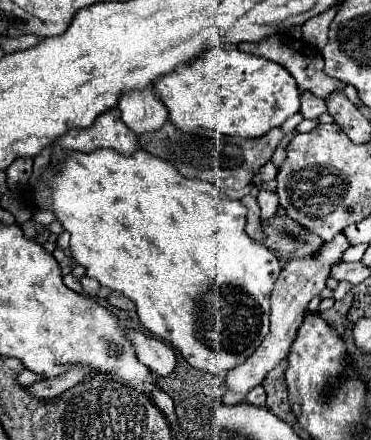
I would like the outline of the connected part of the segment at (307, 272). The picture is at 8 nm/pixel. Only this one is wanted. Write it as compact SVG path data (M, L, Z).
M338 234L332 242L324 242L324 246L320 248L320 254L316 254L314 258L310 260L296 260L296 262L288 262L274 288L272 288L272 294L270 294L270 302L272 302L272 322L270 322L270 332L268 336L262 340L262 344L256 348L256 352L240 366L232 368L226 376L226 386L228 390L232 392L238 392L242 396L246 396L254 386L260 386L266 378L266 374L276 366L280 364L286 356L288 356L288 350L290 350L290 344L294 342L296 338L296 330L302 322L302 316L308 308L308 302L320 294L326 286L326 280L328 280L328 272L330 272L330 266L334 262L338 262L342 258L342 252L348 248L348 240L344 238L344 234Z

